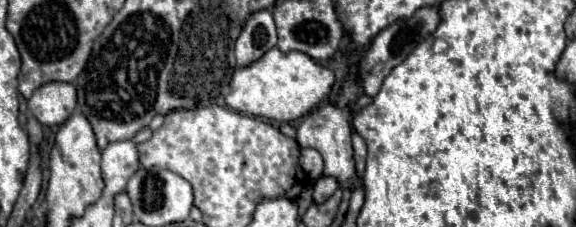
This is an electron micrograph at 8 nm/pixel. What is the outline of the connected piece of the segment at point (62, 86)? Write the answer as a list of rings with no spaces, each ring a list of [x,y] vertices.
[[[44,83],[28,101],[30,113],[42,125],[62,125],[76,109],[76,87],[72,83]]]

